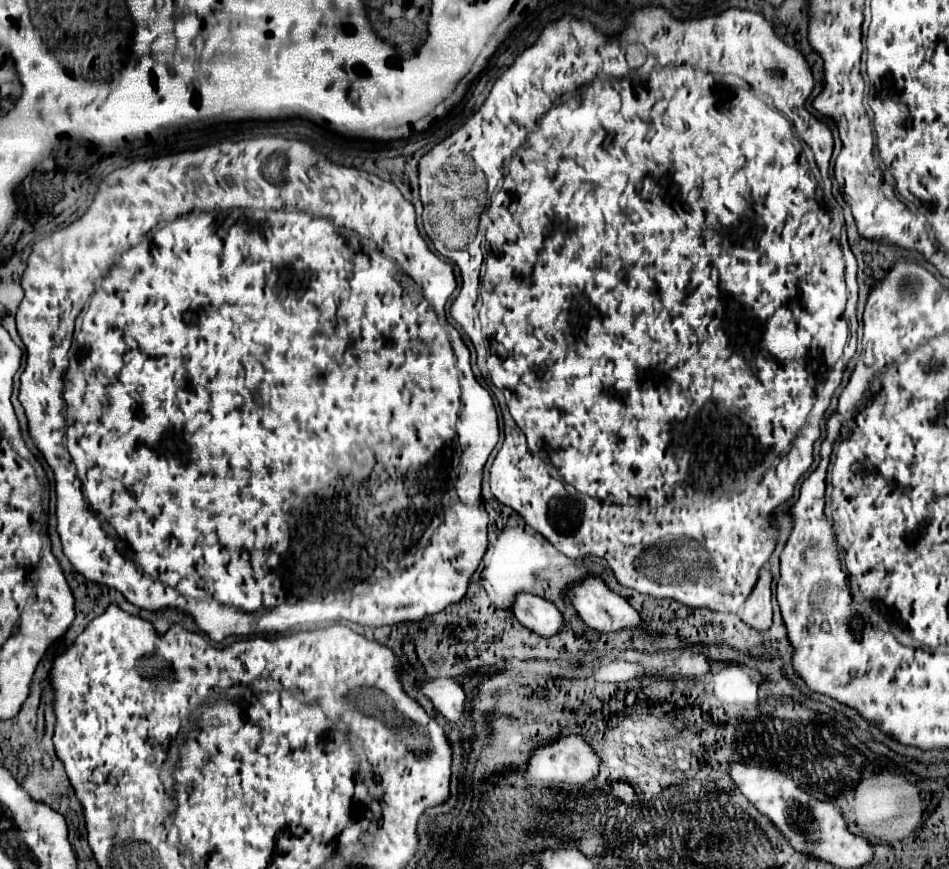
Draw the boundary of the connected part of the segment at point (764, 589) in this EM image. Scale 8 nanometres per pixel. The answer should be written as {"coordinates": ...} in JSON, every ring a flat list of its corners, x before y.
{"coordinates":[[768,569,760,571,760,579,754,587,754,593,738,611,738,617,752,627,756,633,766,633,772,625,772,575]]}

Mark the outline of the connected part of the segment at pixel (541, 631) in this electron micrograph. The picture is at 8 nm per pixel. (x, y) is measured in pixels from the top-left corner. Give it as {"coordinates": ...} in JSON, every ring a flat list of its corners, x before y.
{"coordinates":[[522,593,522,597,518,597,518,601,514,603,512,611,526,629,546,639,558,635,566,627,566,621,556,605,536,595]]}

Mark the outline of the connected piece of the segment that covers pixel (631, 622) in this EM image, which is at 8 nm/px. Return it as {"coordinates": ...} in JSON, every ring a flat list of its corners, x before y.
{"coordinates":[[586,577,586,581,574,585,568,595,574,609,594,631,608,633,636,629,640,633,648,633,644,629,640,613,630,607,624,597,610,591,600,577]]}

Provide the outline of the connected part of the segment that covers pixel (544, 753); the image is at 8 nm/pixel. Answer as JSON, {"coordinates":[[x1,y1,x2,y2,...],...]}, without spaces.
{"coordinates":[[568,735,568,737,560,737,556,743,546,745,542,749,538,749,528,765,528,775,526,775,526,783,532,785,538,781,538,785,548,785,548,787,556,787,558,783,570,783,570,785,582,785,590,779,596,777,598,773,598,757,592,751,592,747,584,741,582,735]]}

